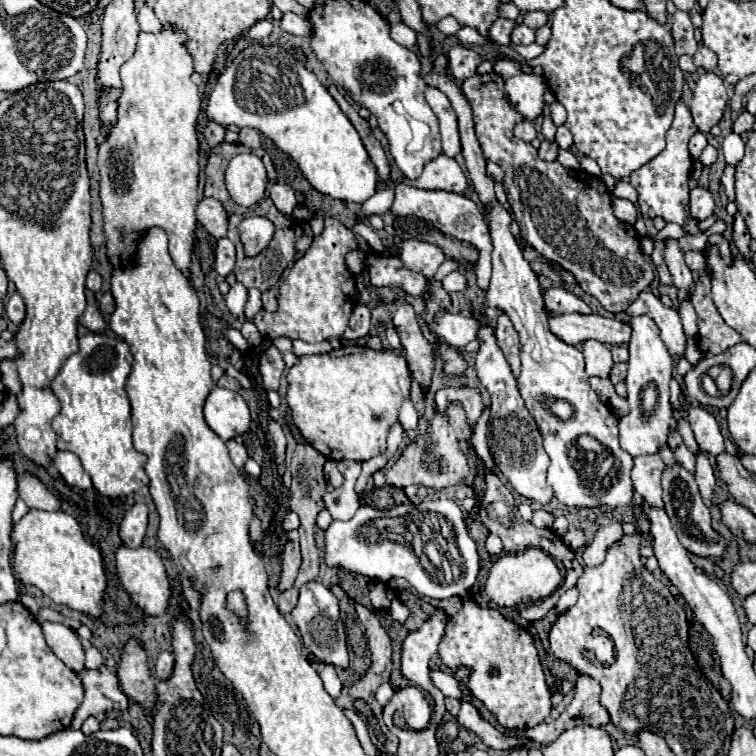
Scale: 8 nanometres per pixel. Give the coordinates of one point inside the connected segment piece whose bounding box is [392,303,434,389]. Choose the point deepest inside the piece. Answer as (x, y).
(419, 355)

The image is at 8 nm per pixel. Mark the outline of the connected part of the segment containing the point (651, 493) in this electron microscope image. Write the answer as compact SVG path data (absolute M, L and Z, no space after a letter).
M660 455L656 457L636 457L634 459L634 469L632 469L632 483L634 491L650 505L656 509L662 509L662 487L660 487L660 477L664 471L664 463Z

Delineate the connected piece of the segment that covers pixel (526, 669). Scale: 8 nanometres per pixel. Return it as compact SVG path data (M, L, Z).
M466 601L464 607L454 617L448 619L448 629L438 645L438 655L440 655L440 661L448 669L454 671L458 667L466 667L470 671L470 677L466 683L468 691L494 713L494 717L498 719L498 723L502 727L524 731L528 727L534 727L534 725L546 721L546 717L550 715L550 709L552 709L550 689L546 685L534 641L526 633L526 629L504 619L498 609L482 609L474 601Z

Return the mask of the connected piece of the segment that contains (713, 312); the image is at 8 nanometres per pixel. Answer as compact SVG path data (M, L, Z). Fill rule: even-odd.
M702 273L700 279L696 281L690 301L698 313L698 327L700 327L698 347L704 357L726 351L732 345L736 345L738 341L742 341L742 337L732 327L728 327L724 323L724 319L720 317L720 313L712 301L708 273Z

